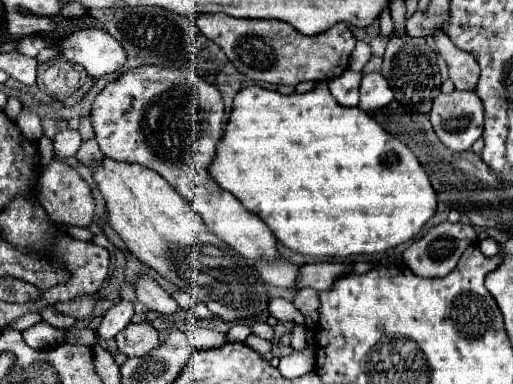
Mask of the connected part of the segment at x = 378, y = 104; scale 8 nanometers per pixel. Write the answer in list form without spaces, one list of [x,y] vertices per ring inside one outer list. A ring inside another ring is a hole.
[[[379,72],[365,74],[361,80],[361,102],[359,108],[365,112],[377,112],[393,100],[393,92],[387,80]]]

